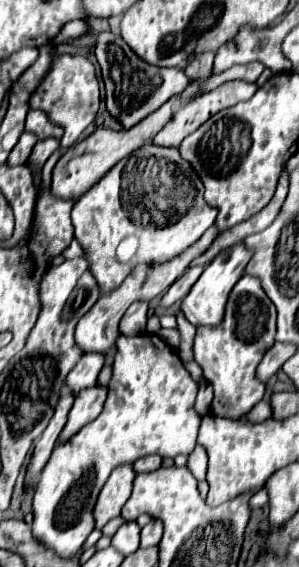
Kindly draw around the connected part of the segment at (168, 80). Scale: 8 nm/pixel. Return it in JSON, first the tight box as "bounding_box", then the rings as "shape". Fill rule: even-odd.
{"bounding_box":[94,32,192,128],"shape":[[[98,32],[94,54],[102,68],[102,80],[106,86],[106,108],[112,116],[116,116],[124,128],[132,128],[140,120],[144,120],[148,114],[158,110],[164,102],[168,102],[174,94],[180,96],[186,86],[192,82],[186,78],[186,74],[180,68],[158,68],[148,62],[144,62],[140,56],[128,48],[128,44],[112,34],[112,32]]]}

